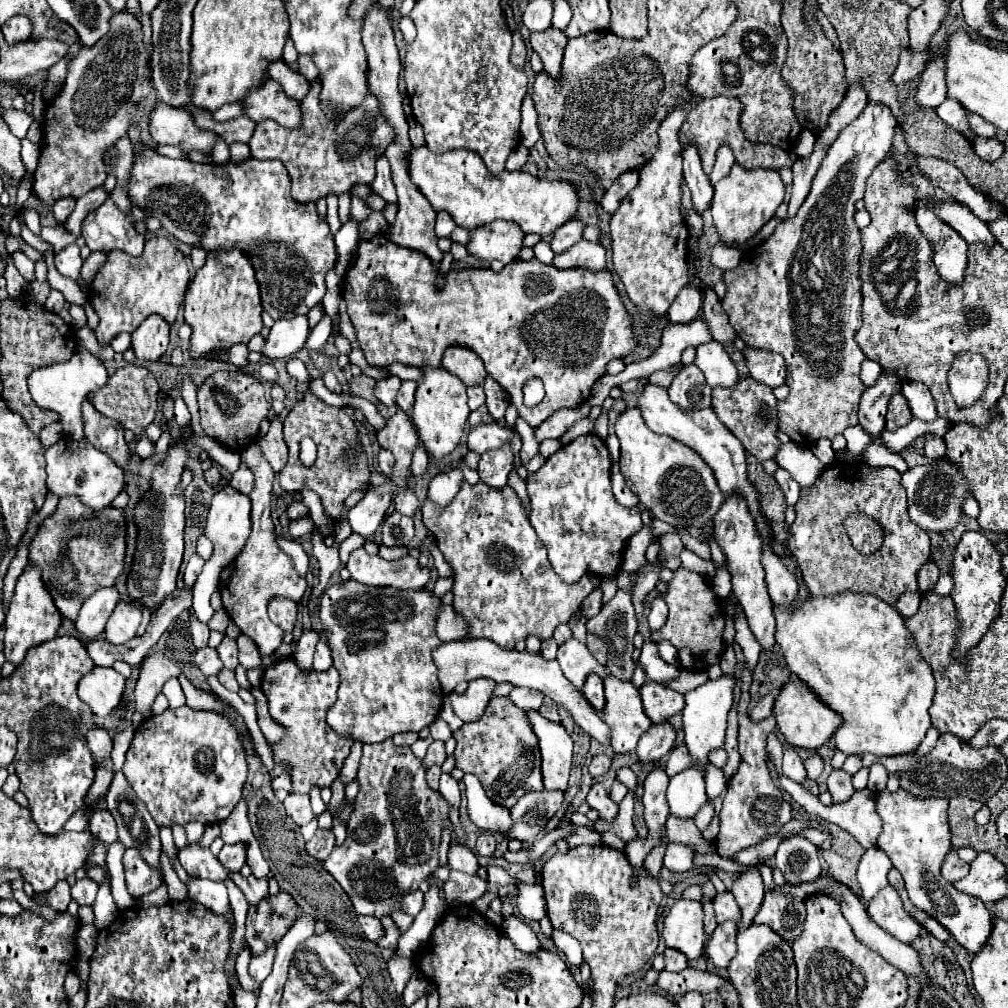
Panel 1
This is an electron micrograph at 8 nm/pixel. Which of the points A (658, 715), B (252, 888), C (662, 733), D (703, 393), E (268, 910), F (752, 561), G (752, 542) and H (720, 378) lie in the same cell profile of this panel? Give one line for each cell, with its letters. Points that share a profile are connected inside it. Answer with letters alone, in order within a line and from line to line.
A
B
C
D
E
F G
H

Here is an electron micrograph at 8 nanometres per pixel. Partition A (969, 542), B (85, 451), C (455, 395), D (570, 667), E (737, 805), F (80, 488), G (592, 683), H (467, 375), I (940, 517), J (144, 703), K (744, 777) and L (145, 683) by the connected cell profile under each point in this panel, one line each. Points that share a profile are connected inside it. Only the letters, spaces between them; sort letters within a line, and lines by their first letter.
A
B F
C
D
E K
G
H
I
J L

